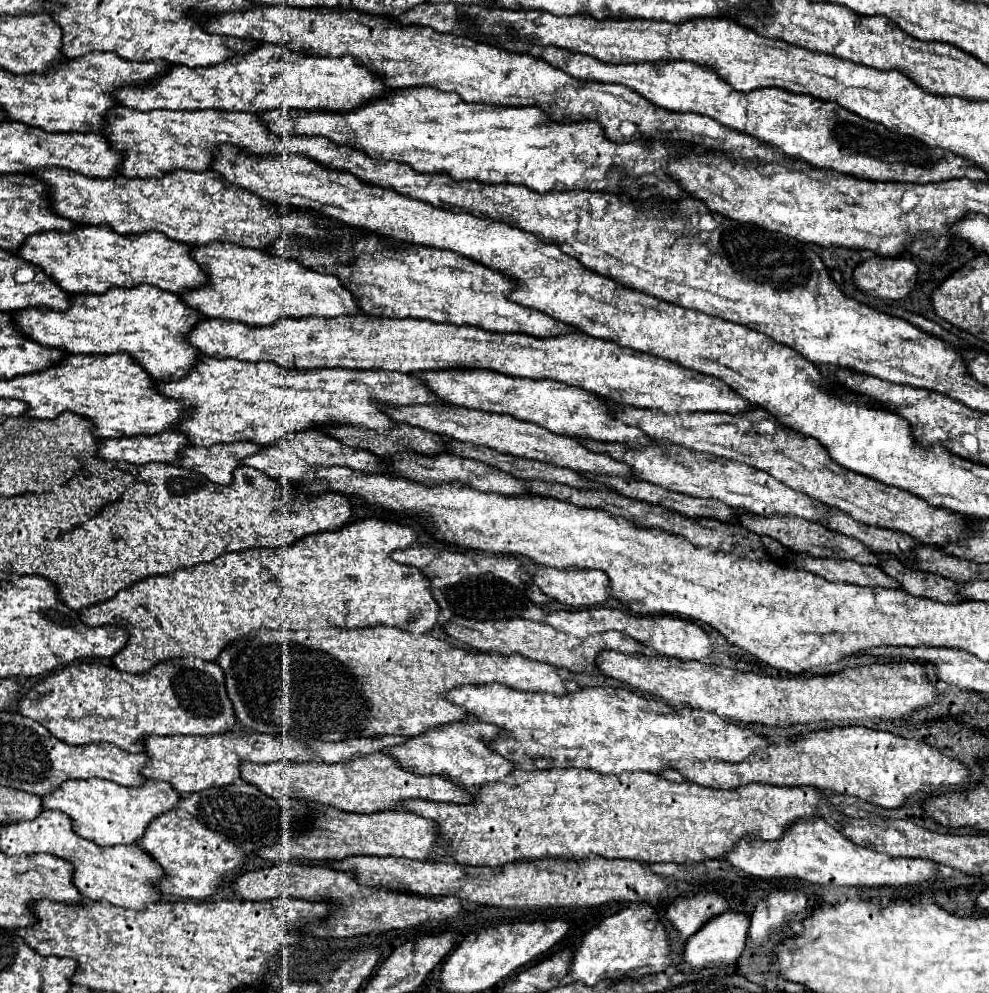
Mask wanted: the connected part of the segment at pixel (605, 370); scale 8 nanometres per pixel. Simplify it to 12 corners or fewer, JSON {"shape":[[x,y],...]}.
{"shape":[[203,319],[203,355],[285,369],[491,369],[663,413],[757,409],[585,333],[423,319]]}

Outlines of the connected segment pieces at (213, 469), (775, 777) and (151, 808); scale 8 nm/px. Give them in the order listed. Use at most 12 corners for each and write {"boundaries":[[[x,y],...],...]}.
{"boundaries":[[[251,441],[189,445],[179,465],[219,485],[265,447]],[[861,725],[741,763],[679,761],[689,781],[813,785],[879,807],[967,785],[965,763]],[[67,781],[45,809],[101,845],[137,845],[179,803],[167,781]]]}

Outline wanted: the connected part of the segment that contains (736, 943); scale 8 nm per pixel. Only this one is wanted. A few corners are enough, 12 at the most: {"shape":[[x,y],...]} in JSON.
{"shape":[[721,913],[693,935],[691,969],[731,967],[745,949],[749,919]]}

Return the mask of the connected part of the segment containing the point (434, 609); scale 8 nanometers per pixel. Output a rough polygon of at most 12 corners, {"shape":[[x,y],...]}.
{"shape":[[349,521],[153,575],[81,611],[113,665],[215,661],[253,629],[429,633],[417,539]]}

